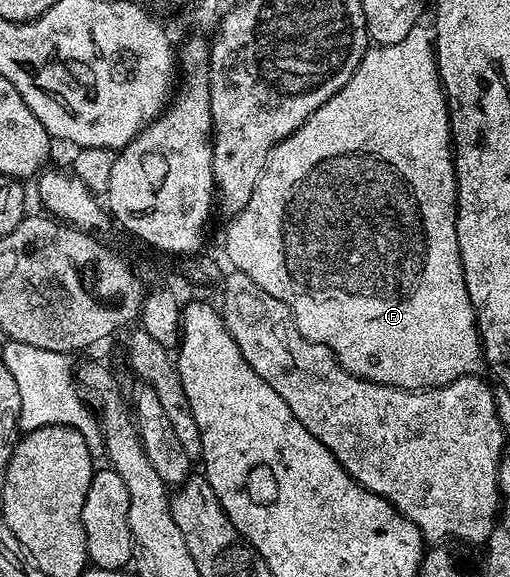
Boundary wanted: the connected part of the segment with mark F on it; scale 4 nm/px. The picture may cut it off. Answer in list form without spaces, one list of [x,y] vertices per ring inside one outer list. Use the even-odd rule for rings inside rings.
[[[424,26],[412,28],[410,34],[406,34],[406,38],[402,38],[402,42],[369,47],[358,66],[358,70],[354,70],[350,82],[346,82],[346,86],[342,86],[342,90],[338,90],[338,94],[334,94],[334,98],[330,98],[325,104],[318,106],[318,110],[314,110],[314,114],[310,114],[310,118],[306,118],[306,122],[302,122],[302,126],[298,126],[298,130],[294,130],[294,134],[290,134],[285,140],[278,142],[278,146],[274,146],[274,150],[268,155],[266,166],[254,186],[254,194],[250,194],[250,202],[246,202],[244,209],[237,216],[231,217],[227,223],[228,233],[224,236],[224,252],[228,255],[229,262],[232,263],[231,267],[237,272],[246,274],[246,278],[250,278],[250,282],[262,286],[262,290],[266,290],[266,294],[274,294],[274,298],[286,302],[286,306],[290,306],[292,317],[301,334],[311,344],[321,344],[329,348],[338,358],[338,362],[342,367],[350,374],[375,384],[385,384],[391,388],[423,390],[425,388],[442,388],[444,385],[454,382],[463,376],[477,375],[481,371],[479,368],[483,369],[485,367],[484,346],[480,343],[480,330],[476,326],[474,306],[470,302],[470,294],[466,290],[466,278],[464,277],[462,258],[458,250],[458,234],[456,233],[456,166],[452,150],[452,126],[448,123],[448,99],[444,97],[444,88],[440,85],[440,75],[436,69],[434,36],[429,29],[427,32]]]

